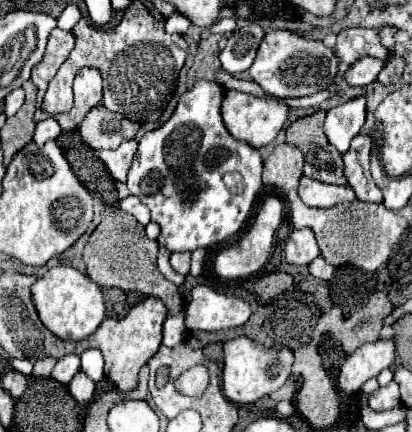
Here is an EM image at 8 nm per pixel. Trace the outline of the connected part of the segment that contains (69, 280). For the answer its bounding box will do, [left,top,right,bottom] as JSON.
[32,265,106,341]

